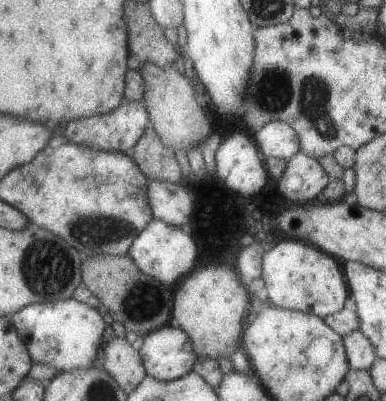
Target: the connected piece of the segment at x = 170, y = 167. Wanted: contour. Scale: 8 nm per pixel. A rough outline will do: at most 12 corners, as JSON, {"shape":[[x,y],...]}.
{"shape":[[153,127],[131,157],[149,180],[178,184],[175,151]]}

